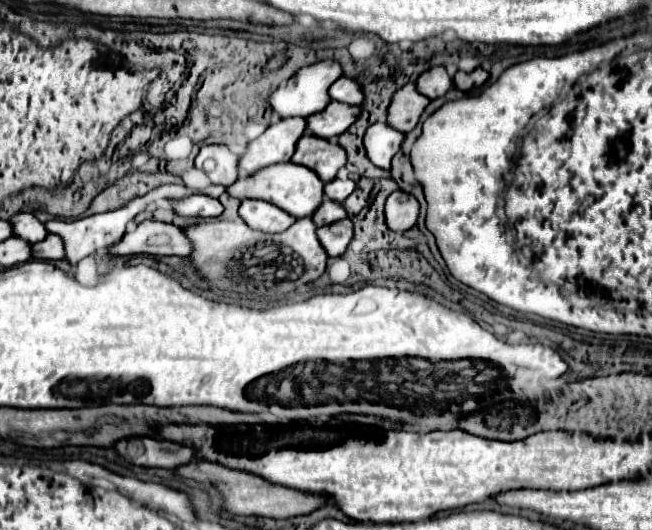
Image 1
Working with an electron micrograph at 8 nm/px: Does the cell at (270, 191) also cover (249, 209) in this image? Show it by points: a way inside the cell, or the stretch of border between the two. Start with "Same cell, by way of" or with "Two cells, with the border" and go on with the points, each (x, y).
Two cells, with the border (242, 201), (245, 199), (266, 200), (266, 202), (275, 204), (278, 208), (282, 208), (282, 210), (285, 210), (297, 219)

